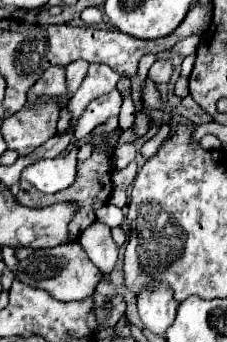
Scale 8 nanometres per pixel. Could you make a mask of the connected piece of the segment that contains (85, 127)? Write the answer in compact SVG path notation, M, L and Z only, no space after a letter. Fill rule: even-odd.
M116 89L110 91L110 93L106 93L106 95L102 95L102 97L98 97L96 101L88 103L88 107L84 109L84 113L78 117L80 121L74 123L74 125L76 125L76 127L74 127L76 131L72 133L70 145L82 141L96 125L106 123L108 117L118 115L120 105L122 105L122 95L120 95Z

